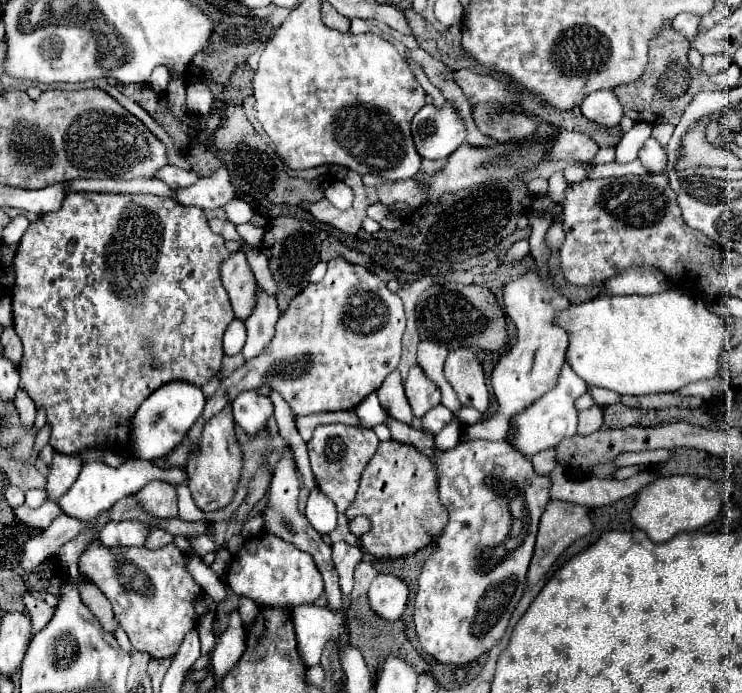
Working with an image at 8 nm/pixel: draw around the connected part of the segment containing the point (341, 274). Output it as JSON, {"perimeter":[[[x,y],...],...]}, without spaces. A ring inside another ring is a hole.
{"perimeter":[[[333,258],[327,262],[327,272],[321,282],[309,284],[299,292],[291,306],[281,314],[277,322],[277,332],[265,352],[243,366],[239,366],[231,376],[221,380],[217,392],[207,400],[203,416],[209,420],[217,414],[225,402],[231,402],[239,392],[257,390],[261,386],[271,386],[277,390],[291,410],[299,416],[329,412],[329,410],[351,410],[365,396],[377,392],[387,374],[391,374],[401,358],[401,338],[405,332],[405,314],[401,298],[387,288],[387,284],[377,284],[379,278],[371,274],[365,266],[351,264],[343,258]]]}

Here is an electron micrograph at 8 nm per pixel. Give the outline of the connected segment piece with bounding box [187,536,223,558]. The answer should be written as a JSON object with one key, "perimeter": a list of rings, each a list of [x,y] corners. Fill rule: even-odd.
{"perimeter":[[[193,536],[193,538],[187,538],[191,542],[191,552],[195,556],[205,556],[207,552],[219,552],[223,546],[217,546],[209,536]]]}

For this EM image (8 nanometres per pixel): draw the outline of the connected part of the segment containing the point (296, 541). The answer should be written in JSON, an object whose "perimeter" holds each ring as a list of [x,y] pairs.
{"perimeter":[[[285,442],[283,454],[281,454],[279,462],[275,464],[275,472],[273,472],[273,480],[271,480],[271,490],[269,490],[267,504],[265,504],[265,508],[261,510],[261,516],[263,516],[263,532],[281,536],[283,540],[291,542],[291,544],[297,546],[299,550],[311,554],[313,560],[315,560],[315,564],[317,564],[317,568],[319,568],[319,572],[321,572],[321,576],[323,576],[323,582],[325,582],[327,608],[333,610],[333,612],[343,612],[343,610],[345,610],[345,604],[343,604],[343,596],[341,596],[341,590],[339,590],[335,566],[333,566],[333,560],[331,560],[331,546],[327,546],[327,544],[323,542],[321,534],[309,524],[309,520],[305,518],[305,514],[299,512],[299,506],[297,506],[299,488],[301,488],[301,482],[299,482],[299,478],[297,478],[297,466],[295,466],[293,448],[291,448],[289,442]]]}

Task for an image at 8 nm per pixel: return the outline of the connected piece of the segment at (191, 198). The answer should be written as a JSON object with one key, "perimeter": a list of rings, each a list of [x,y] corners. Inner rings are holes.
{"perimeter":[[[225,166],[209,178],[199,178],[191,186],[173,190],[173,200],[185,206],[199,206],[203,210],[223,208],[231,198],[235,198],[235,188]]]}

